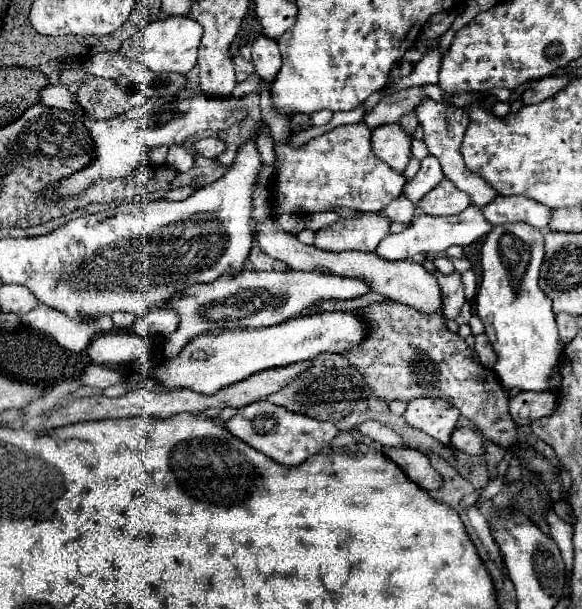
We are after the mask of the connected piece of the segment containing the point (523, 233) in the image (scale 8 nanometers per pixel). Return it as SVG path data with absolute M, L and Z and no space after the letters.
M520 221L512 225L498 225L494 227L482 245L482 283L476 295L476 313L486 325L486 335L498 353L498 363L494 365L500 383L508 389L518 387L522 391L546 391L548 377L552 369L558 367L558 349L560 337L552 313L552 299L542 293L538 287L538 275L544 261L544 237L542 231Z

